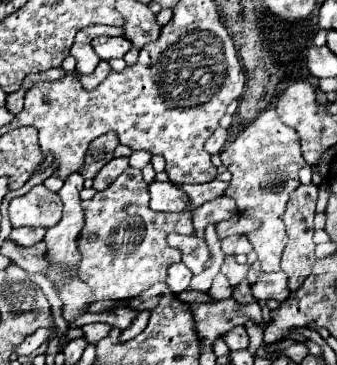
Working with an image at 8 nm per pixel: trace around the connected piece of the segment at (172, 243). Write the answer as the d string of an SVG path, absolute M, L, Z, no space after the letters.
M169 235L167 237L169 247L175 247L181 251L181 261L195 273L199 275L205 261L209 259L209 249L205 239L195 237L195 235Z

